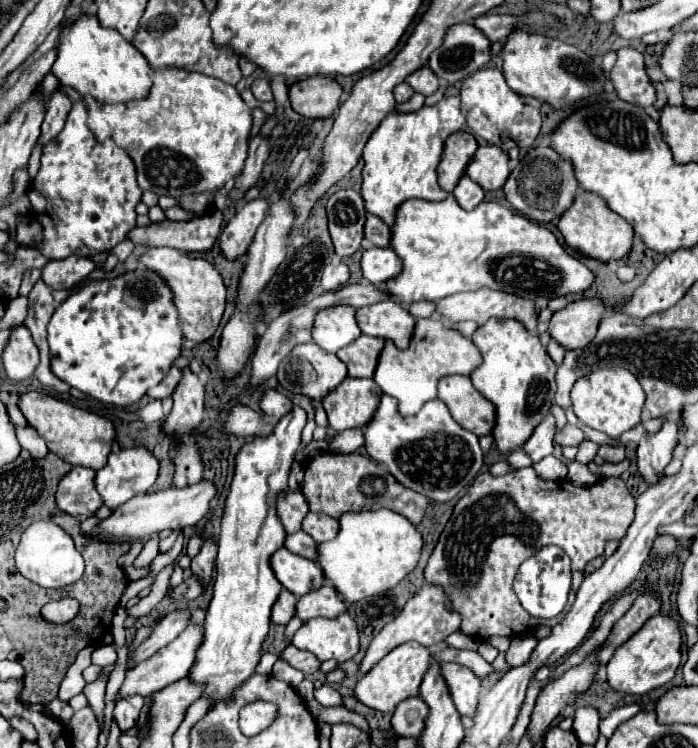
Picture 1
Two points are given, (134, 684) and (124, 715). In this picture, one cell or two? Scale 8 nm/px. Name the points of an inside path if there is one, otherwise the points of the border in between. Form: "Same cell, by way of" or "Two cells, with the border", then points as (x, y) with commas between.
Two cells, with the border (115, 701), (118, 701), (121, 697), (133, 695), (140, 695), (145, 697)

